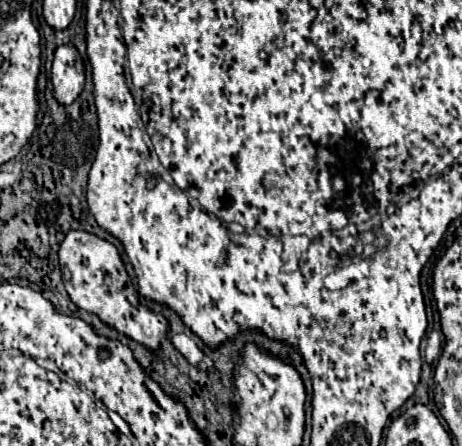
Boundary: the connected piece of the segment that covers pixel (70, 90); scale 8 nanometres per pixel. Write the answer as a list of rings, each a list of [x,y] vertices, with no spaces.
[[[63,44],[55,50],[51,80],[55,88],[55,98],[63,106],[71,104],[81,94],[85,86],[85,64],[73,44]]]

